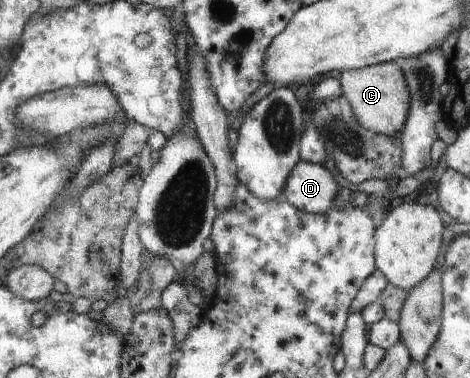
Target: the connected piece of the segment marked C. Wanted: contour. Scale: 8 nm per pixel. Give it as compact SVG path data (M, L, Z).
M399 61L342 71L339 81L343 95L349 100L355 117L365 129L385 135L401 132L408 116L410 93Z

